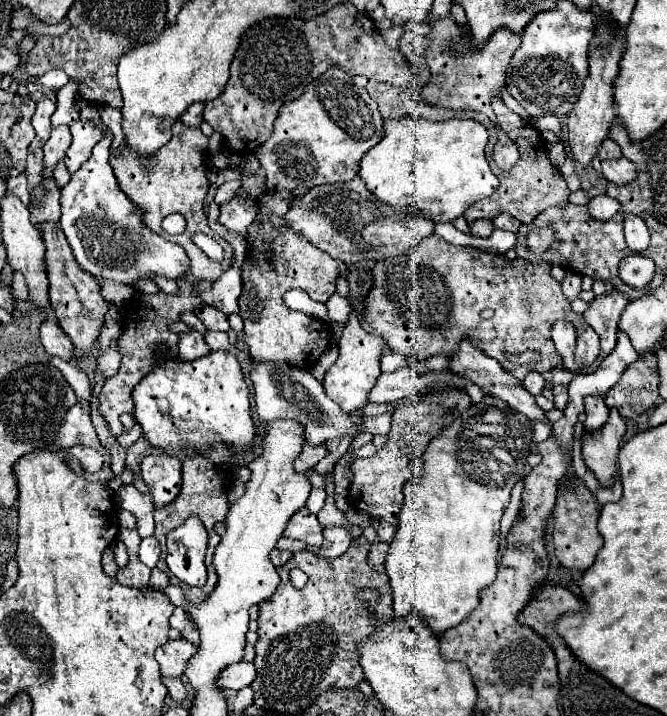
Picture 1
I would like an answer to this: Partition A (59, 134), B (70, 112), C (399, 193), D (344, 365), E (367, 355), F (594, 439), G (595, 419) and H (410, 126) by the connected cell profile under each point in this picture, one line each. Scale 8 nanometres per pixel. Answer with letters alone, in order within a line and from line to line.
A
B
C H
D E
F
G

